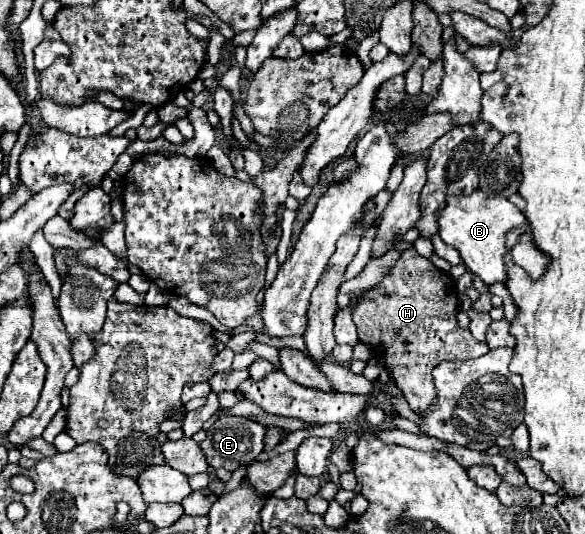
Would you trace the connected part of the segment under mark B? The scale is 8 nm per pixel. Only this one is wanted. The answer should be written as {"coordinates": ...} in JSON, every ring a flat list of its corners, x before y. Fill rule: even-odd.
{"coordinates":[[475,190,469,196,451,196,447,198,445,210,439,214,439,236,445,244,451,244,459,250,465,266,479,276,485,284,505,284,507,286,507,232,527,224,525,214,505,198,485,196,481,190]]}

